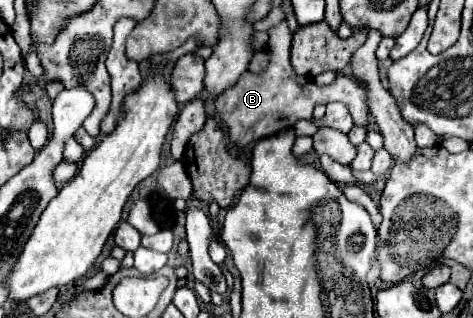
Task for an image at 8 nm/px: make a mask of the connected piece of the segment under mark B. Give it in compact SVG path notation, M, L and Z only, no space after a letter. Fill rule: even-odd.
M282 20L278 26L270 28L270 64L262 76L256 74L242 74L238 82L216 98L216 110L224 124L228 126L228 136L234 144L246 146L252 140L260 140L262 136L276 134L280 130L290 128L296 120L312 118L312 110L316 104L328 102L344 102L350 110L368 110L366 106L366 90L364 86L348 76L338 76L332 86L316 86L312 80L294 74L290 66L290 42L292 32L288 30L286 22Z

